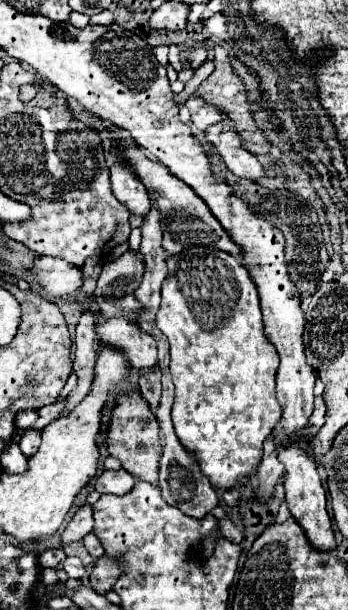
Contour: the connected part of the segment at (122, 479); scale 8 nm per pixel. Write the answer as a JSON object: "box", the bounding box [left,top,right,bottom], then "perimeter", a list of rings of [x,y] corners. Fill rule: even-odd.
{"box":[94,471,134,495],"perimeter":[[[102,471],[94,483],[94,489],[98,493],[112,493],[112,495],[124,495],[134,487],[134,477],[128,475],[128,471]]]}

